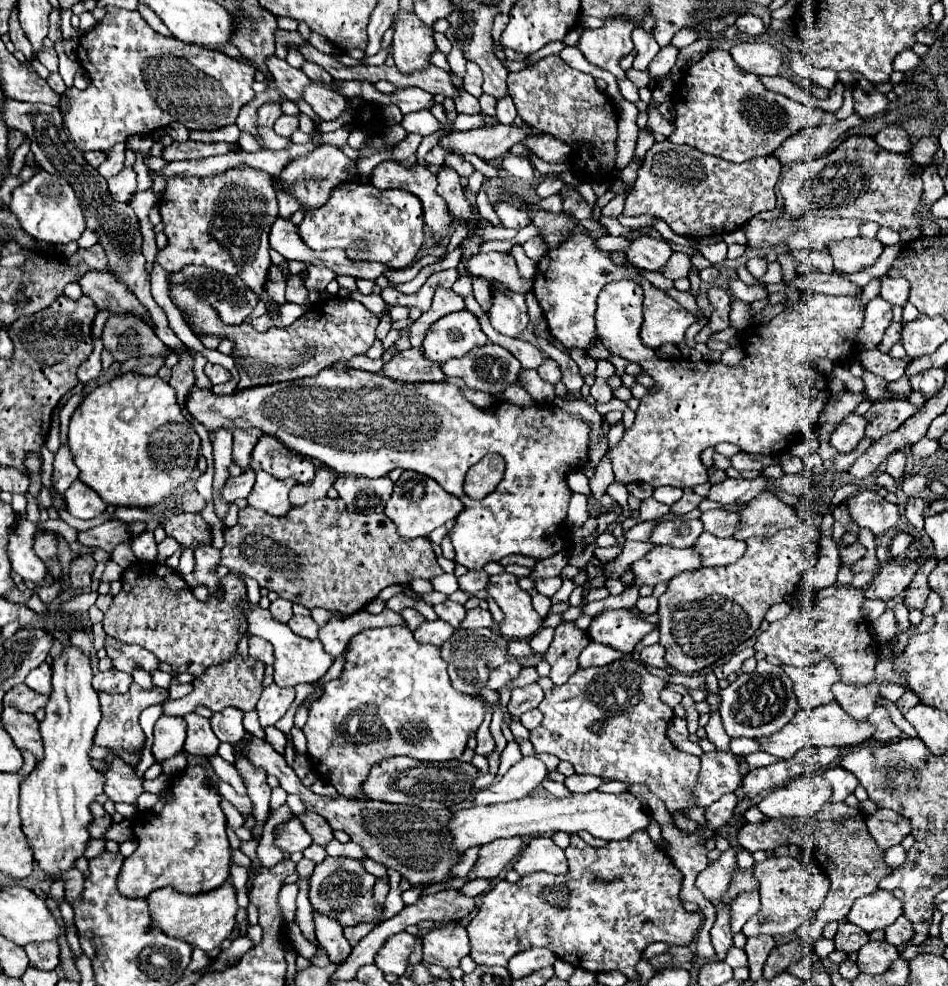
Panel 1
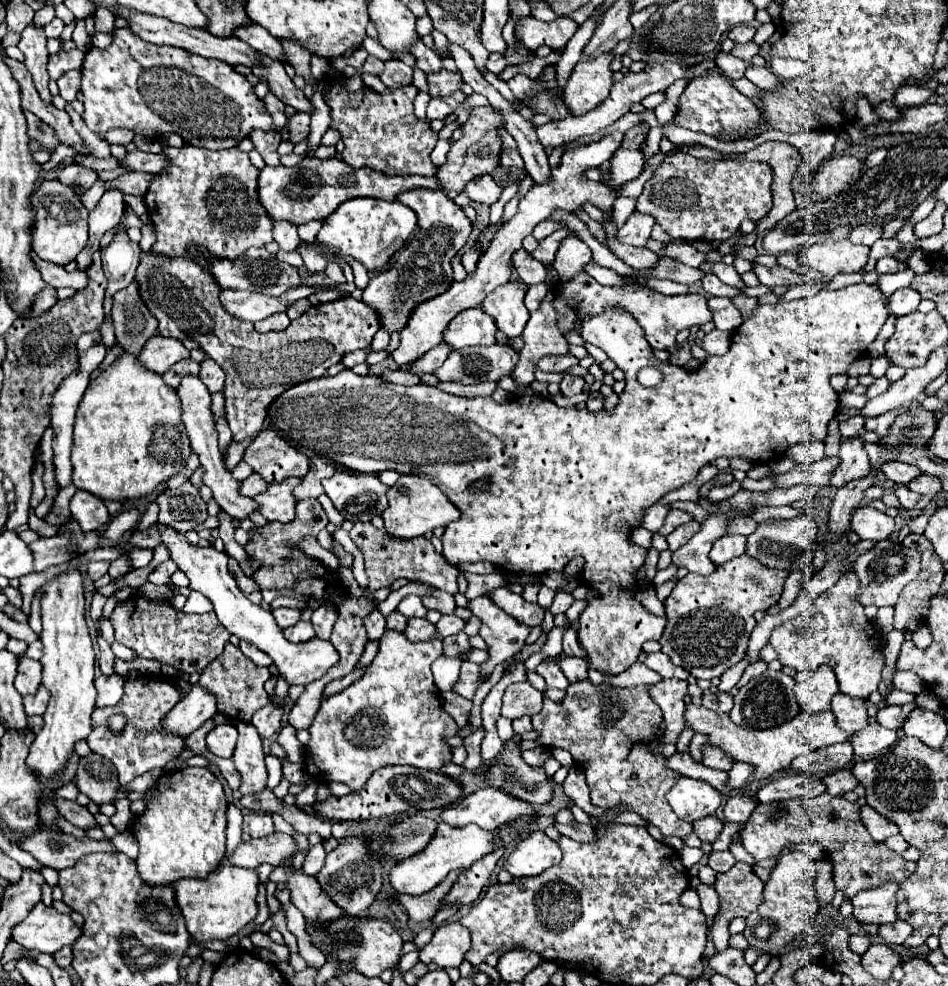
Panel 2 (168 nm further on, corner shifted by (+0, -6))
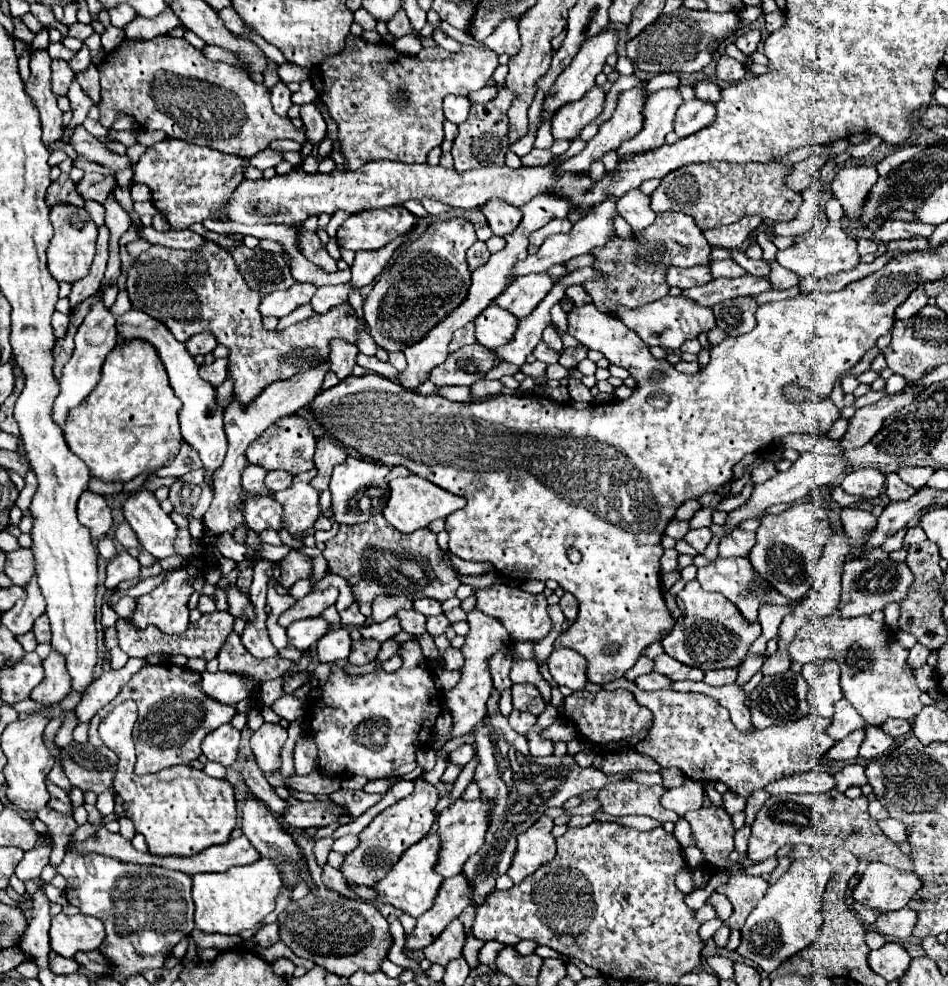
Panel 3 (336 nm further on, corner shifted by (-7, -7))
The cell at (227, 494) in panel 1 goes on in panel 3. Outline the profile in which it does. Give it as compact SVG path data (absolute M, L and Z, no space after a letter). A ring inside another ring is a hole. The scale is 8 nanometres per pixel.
M269 472L267 474L267 484L269 484L269 490L277 492L277 490L283 490L283 488L289 488L291 486L291 480L293 476L289 476L289 472Z

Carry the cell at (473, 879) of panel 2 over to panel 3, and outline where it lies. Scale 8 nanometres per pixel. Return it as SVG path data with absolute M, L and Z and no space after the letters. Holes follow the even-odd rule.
M459 874L445 880L433 900L433 906L417 918L413 932L405 934L405 950L423 950L429 946L445 926L467 908L467 904L471 904L471 900L465 876Z

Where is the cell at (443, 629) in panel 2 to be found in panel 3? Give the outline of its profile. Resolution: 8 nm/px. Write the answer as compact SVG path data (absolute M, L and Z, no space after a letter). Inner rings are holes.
M441 614L441 616L429 616L427 618L427 624L425 624L425 628L427 628L427 632L431 634L431 636L439 636L439 634L445 634L445 628L449 626L449 620L445 618L445 614Z

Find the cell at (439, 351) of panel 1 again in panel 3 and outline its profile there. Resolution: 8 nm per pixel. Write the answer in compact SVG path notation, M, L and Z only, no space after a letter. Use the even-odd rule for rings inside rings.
M491 304L475 320L477 342L485 348L499 348L513 340L517 324L519 324L519 320L515 320L515 316L511 312L499 308L497 304Z

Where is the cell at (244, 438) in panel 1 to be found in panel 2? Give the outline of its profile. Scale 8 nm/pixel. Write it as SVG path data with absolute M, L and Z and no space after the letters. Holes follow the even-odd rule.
M142 253L136 279L142 299L160 321L160 335L176 339L190 337L224 369L226 421L232 429L234 443L256 437L264 429L266 407L286 391L286 387L322 377L326 369L340 363L346 353L370 345L374 333L380 329L380 315L374 307L346 297L312 305L304 315L292 321L288 329L262 335L252 323L242 323L226 315L218 301L220 287L214 277L206 275L206 271L202 271L198 263L190 263L190 259L150 259L150 255Z

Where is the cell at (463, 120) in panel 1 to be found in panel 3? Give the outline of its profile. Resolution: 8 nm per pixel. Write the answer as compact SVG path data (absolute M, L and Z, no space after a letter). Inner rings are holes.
M531 150L527 156L523 156L523 164L527 164L527 166L551 164L551 160L555 160L551 150Z

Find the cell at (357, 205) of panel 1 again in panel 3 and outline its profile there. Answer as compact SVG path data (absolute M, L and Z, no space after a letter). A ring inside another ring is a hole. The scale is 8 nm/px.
M393 206L393 208L381 208L381 210L369 210L369 212L357 212L357 216L349 216L341 228L337 230L337 242L341 248L359 252L359 250L377 250L389 244L393 238L403 236L411 230L415 224L415 216L405 210L403 206Z

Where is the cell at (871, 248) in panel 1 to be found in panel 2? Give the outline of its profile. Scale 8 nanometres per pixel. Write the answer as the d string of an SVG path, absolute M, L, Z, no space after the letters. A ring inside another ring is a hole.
M842 239L810 245L798 255L798 261L804 271L816 269L826 279L832 279L836 273L862 273L868 265L868 257L870 247Z

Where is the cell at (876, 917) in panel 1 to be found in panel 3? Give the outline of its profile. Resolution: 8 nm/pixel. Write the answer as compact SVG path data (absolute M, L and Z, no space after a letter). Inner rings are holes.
M871 862L861 876L859 886L853 890L853 898L865 906L889 912L907 906L919 888L921 880L915 872Z

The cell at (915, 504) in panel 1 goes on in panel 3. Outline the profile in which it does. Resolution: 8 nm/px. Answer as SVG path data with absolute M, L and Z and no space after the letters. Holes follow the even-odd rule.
M895 472L885 474L885 484L887 484L887 496L889 500L907 500L909 496L913 496L913 488L909 488L909 484L905 484Z

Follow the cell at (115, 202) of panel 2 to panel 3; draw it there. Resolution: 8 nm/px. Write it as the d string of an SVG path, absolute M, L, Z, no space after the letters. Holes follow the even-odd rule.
M101 226L93 266L91 266L89 274L85 278L81 278L77 284L73 284L73 288L71 288L71 294L69 294L71 312L77 308L77 304L85 302L87 298L91 298L99 292L101 280L103 280L103 274L105 274L105 266L107 266L107 240L109 240L109 230Z

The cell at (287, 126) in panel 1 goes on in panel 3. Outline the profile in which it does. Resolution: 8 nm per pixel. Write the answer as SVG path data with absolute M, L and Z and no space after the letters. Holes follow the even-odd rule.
M303 104L301 106L301 120L307 128L307 140L309 142L321 142L325 138L325 120L321 116L321 112L315 108L315 104Z

